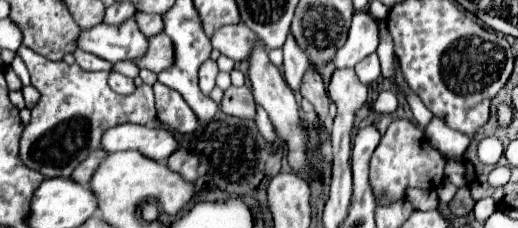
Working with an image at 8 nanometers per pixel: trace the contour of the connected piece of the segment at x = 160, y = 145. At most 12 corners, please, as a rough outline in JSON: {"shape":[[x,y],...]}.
{"shape":[[122,124],[102,136],[108,154],[136,150],[156,162],[178,148],[166,128]]}

